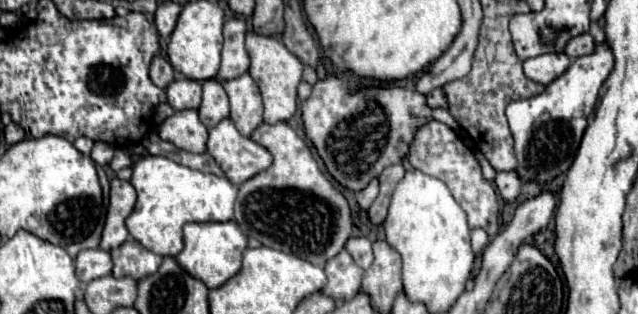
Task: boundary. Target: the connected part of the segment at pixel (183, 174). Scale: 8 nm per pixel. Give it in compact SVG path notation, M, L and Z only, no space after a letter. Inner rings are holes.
M144 155L132 167L132 179L138 193L136 207L126 225L130 235L156 255L176 257L184 249L182 227L190 221L230 221L238 189L226 179L180 165L168 157Z

